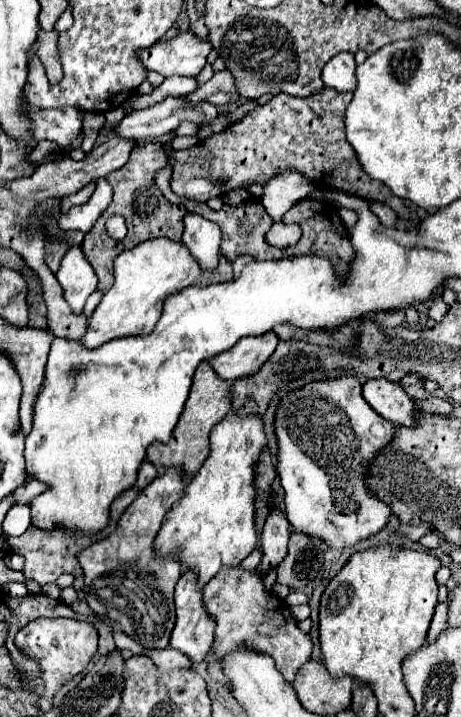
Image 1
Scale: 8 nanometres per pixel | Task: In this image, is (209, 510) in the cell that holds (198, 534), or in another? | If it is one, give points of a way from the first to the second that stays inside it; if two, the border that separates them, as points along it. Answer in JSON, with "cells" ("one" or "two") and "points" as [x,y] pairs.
{"cells":"one","points":[[217,526]]}

